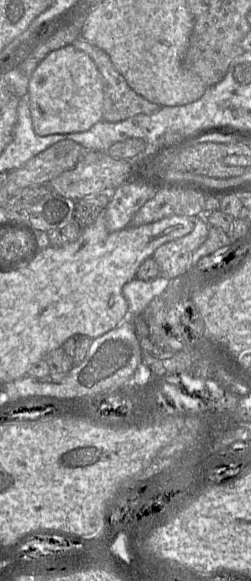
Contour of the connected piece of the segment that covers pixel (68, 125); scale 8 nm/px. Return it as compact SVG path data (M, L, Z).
M72 44L50 52L35 68L27 92L33 128L40 136L83 132L103 120L104 83L96 64Z

